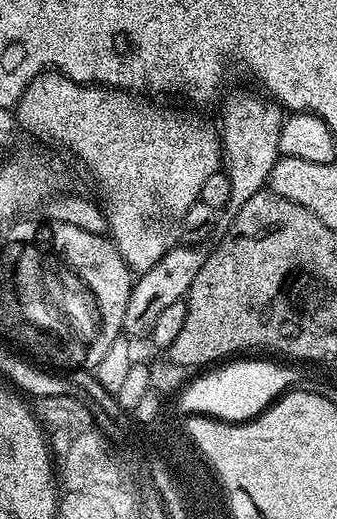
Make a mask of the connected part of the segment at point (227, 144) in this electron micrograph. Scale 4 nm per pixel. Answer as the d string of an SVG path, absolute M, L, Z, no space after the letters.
M235 93L223 105L221 148L224 153L225 172L230 179L229 199L221 211L224 222L230 223L237 212L270 182L273 167L281 156L281 127L284 110L270 97L255 93Z

